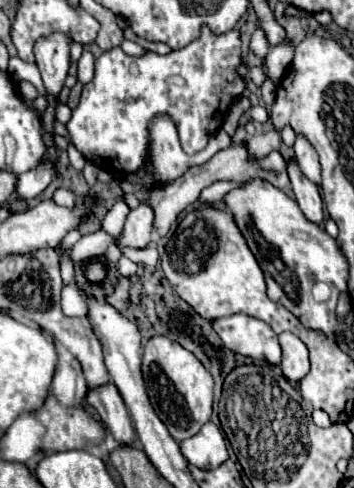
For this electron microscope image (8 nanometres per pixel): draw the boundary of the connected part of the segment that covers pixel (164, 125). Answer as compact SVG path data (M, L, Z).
M165 117L155 119L149 133L151 133L151 165L155 177L161 183L171 183L173 179L181 177L189 167L209 161L219 149L231 145L231 137L223 129L219 129L213 135L213 143L209 143L203 151L195 155L187 155L179 145L177 129Z

